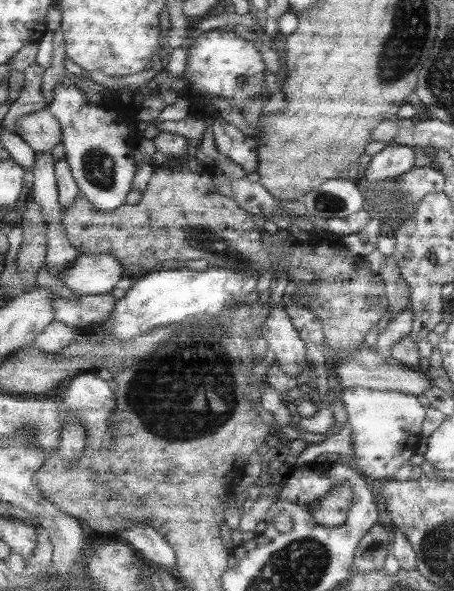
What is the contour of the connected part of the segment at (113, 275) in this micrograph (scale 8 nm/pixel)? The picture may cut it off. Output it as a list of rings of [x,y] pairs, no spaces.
[[[84,254],[66,272],[63,284],[79,295],[109,294],[123,281],[125,266],[112,254]]]

